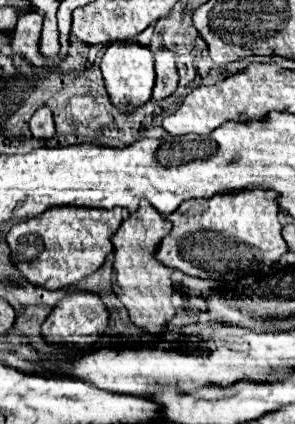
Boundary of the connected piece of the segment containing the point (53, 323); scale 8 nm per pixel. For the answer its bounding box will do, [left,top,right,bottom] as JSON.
[41,290,109,344]

